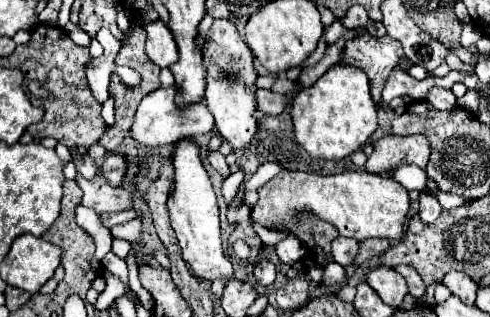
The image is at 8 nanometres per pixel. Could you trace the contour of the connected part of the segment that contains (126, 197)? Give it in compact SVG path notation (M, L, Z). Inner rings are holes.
M78 174L75 182L83 190L83 206L93 208L97 214L121 212L121 210L133 208L133 192L125 188L109 186L101 174L97 174L91 180L85 180Z

